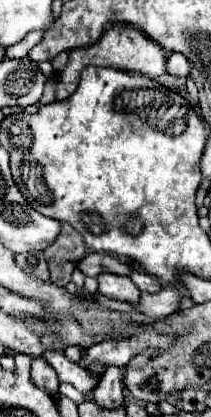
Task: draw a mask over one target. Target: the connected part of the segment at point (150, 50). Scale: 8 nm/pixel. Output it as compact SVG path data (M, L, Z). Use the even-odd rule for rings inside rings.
M115 24L101 36L101 40L97 44L93 44L89 48L75 48L69 52L69 62L57 78L57 92L55 92L57 100L69 98L77 90L79 74L85 66L103 66L103 68L127 70L127 72L137 72L137 74L149 76L149 78L157 78L157 76L165 74L165 52L157 42L153 42L151 38L147 38L143 32L135 30L133 26Z

